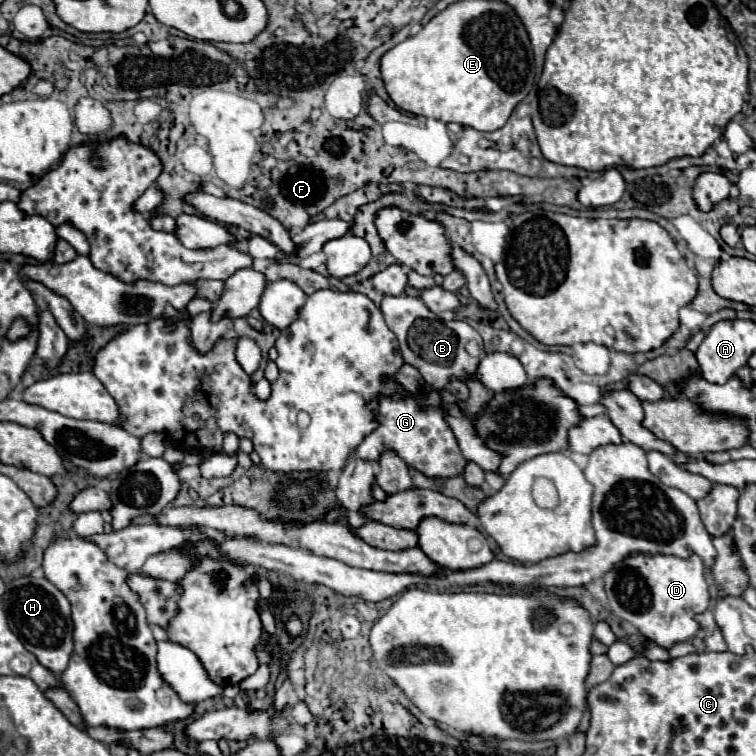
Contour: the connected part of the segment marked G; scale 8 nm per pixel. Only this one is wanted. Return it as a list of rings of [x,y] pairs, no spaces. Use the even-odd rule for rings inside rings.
[[[382,397],[378,409],[378,427],[364,437],[364,441],[356,447],[356,457],[376,461],[380,457],[380,451],[384,447],[394,449],[410,467],[416,467],[418,471],[424,471],[428,477],[444,477],[444,475],[462,475],[464,465],[468,463],[458,449],[456,437],[448,423],[444,421],[444,407],[422,407],[414,399],[394,401],[388,397]]]

